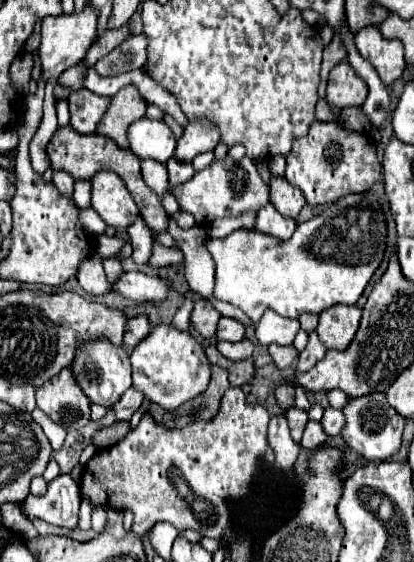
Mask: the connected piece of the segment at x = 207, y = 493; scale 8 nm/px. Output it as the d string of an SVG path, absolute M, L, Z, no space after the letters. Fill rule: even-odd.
M231 388L231 390L227 390L227 394L221 398L221 404L219 404L217 414L215 414L211 420L207 420L207 422L205 422L205 420L197 420L197 422L191 422L191 424L187 424L187 426L183 426L183 428L167 428L167 426L155 422L155 418L147 412L147 414L141 418L139 426L133 428L133 430L125 436L123 442L115 444L113 448L97 450L95 456L87 462L89 468L87 468L87 464L85 464L85 468L83 468L83 478L81 478L81 482L79 482L81 498L83 498L85 502L89 502L91 508L95 508L95 506L105 506L105 508L123 510L123 512L125 512L125 510L131 510L133 516L135 516L135 520L133 520L133 532L139 534L139 536L145 536L145 534L153 528L153 524L157 524L157 522L169 522L169 524L173 524L177 530L195 530L195 532L199 532L201 536L207 536L207 538L213 538L213 540L221 540L225 528L227 528L229 522L231 522L231 502L243 498L243 496L249 492L251 482L255 480L255 476L259 474L259 470L261 470L261 466L263 466L263 456L265 456L265 450L269 448L269 442L267 442L267 424L269 424L269 420L271 420L271 416L269 416L267 408L265 408L265 406L255 406L255 408L249 406L249 404L245 402L245 394L241 392L241 388Z

